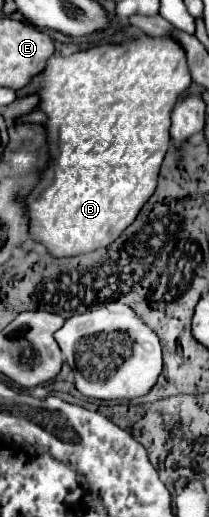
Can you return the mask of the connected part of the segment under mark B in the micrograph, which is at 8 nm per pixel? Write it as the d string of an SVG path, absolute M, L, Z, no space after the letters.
M138 36L124 44L100 44L72 56L54 56L32 84L18 90L18 96L38 92L40 108L50 116L46 122L52 164L42 174L36 190L26 198L30 234L56 256L78 256L114 242L138 216L158 184L158 170L170 146L170 116L192 76L184 48L172 38Z

